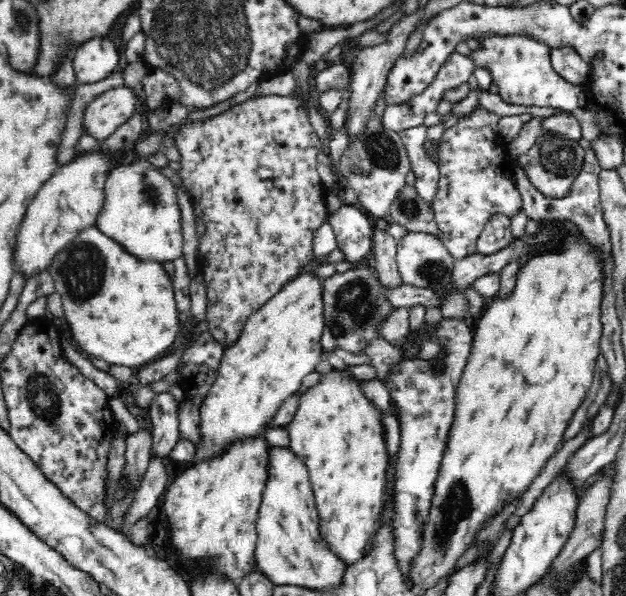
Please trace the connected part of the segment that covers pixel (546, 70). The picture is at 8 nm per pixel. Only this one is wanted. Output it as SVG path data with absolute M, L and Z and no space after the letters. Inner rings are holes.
M489 31L477 34L479 48L471 50L468 57L475 62L475 68L485 68L495 86L497 94L507 104L519 106L541 106L572 111L586 105L586 92L581 85L567 81L561 73L553 69L551 45L535 38L531 33L495 33Z

